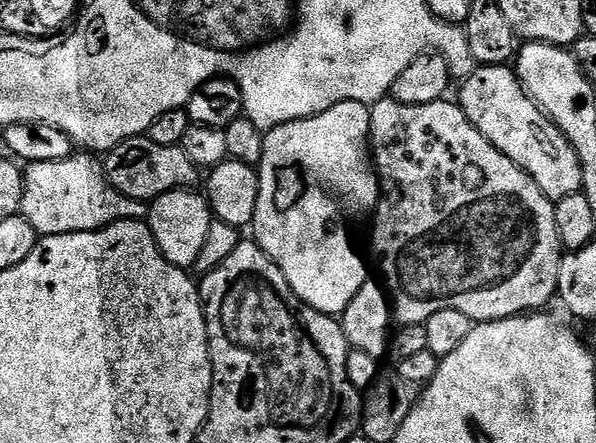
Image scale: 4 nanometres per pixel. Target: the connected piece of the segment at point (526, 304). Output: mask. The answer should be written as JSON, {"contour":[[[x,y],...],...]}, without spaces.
{"contour":[[[387,97],[379,99],[370,107],[370,150],[380,192],[378,206],[372,211],[374,228],[370,231],[370,259],[368,255],[369,266],[370,263],[374,266],[374,272],[371,275],[369,272],[363,278],[360,289],[354,294],[346,310],[341,312],[340,322],[342,332],[346,334],[347,344],[355,351],[368,353],[376,361],[381,360],[381,355],[387,354],[388,332],[395,324],[422,323],[435,305],[456,309],[468,316],[475,324],[480,324],[490,323],[493,319],[511,319],[513,315],[545,308],[542,306],[552,299],[550,282],[560,258],[560,240],[554,220],[554,203],[538,188],[526,171],[519,169],[510,158],[497,151],[483,137],[472,125],[472,121],[468,121],[468,117],[462,112],[457,102],[446,102],[445,98],[440,98],[434,103],[404,105],[400,101]]]}

